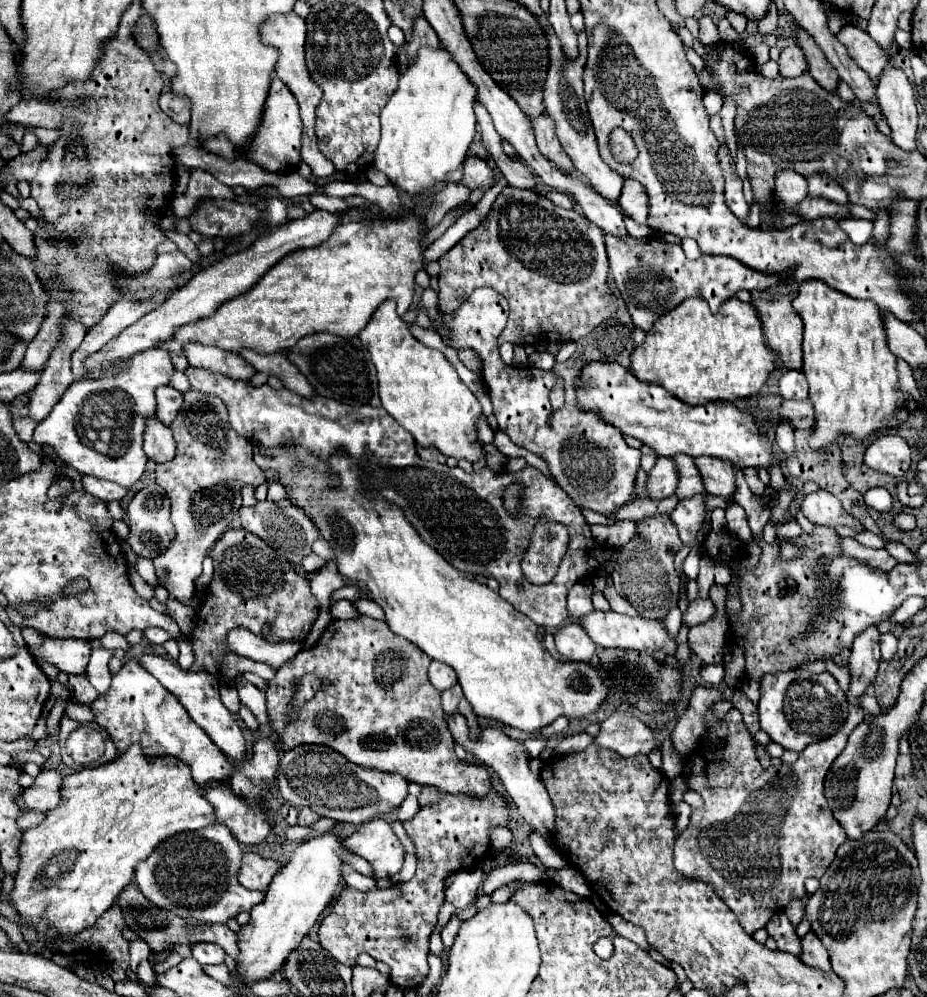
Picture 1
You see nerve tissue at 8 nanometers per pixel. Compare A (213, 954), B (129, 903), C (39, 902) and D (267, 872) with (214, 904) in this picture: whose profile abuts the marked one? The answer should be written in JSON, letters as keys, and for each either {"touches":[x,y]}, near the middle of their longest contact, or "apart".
{"A":"apart","B":{"touches":[172,912]},"C":{"touches":[164,840]},"D":{"touches":[240,882]}}

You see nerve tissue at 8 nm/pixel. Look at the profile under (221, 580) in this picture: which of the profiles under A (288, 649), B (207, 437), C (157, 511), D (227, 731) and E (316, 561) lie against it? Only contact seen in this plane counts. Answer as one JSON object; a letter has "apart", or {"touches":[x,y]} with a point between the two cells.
{"A":{"touches":[258,635]},"B":{"touches":[218,538]},"C":"apart","D":{"touches":[208,673]},"E":{"touches":[302,572]}}

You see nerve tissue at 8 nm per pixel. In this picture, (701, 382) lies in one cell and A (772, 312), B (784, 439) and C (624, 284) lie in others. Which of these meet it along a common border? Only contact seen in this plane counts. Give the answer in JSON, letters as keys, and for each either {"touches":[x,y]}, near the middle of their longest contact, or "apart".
{"A":{"touches":[763,332]},"B":"apart","C":{"touches":[689,297]}}

